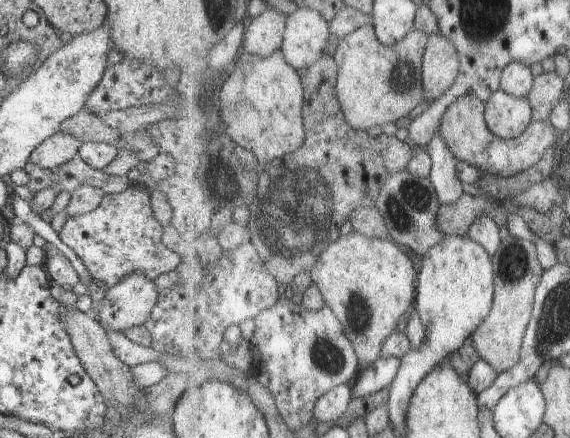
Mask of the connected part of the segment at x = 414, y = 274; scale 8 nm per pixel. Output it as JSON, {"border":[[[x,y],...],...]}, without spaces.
{"border":[[[354,230],[332,243],[323,252],[312,273],[315,282],[322,287],[328,304],[347,326],[347,332],[351,335],[363,367],[370,367],[383,357],[384,344],[398,331],[402,316],[417,304],[418,280],[421,274],[418,274],[414,260],[408,256],[406,250],[402,250],[402,246],[394,238],[370,238]]]}

